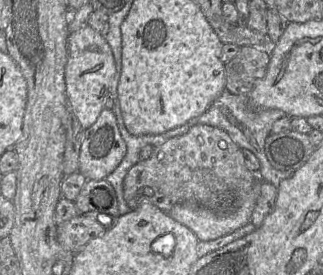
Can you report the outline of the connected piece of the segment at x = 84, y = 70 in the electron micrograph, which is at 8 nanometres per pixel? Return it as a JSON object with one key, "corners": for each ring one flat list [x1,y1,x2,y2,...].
{"corners":[[90,26,70,33,68,57,65,67,65,84,68,106,75,113,84,130,90,128,105,108,111,81,116,73,112,49,106,39]]}

